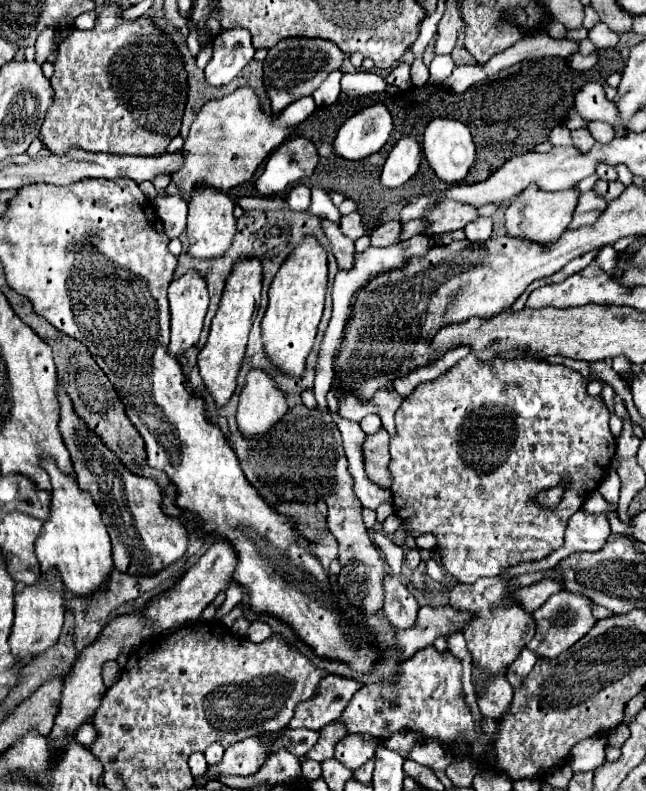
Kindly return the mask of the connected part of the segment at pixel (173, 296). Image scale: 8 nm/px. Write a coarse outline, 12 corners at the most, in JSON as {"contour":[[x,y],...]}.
{"contour":[[196,272],[168,286],[172,356],[196,346],[208,310]]}

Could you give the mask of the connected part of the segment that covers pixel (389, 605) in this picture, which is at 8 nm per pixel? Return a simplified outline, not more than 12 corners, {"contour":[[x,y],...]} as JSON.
{"contour":[[386,574],[384,612],[396,628],[414,626],[416,598]]}

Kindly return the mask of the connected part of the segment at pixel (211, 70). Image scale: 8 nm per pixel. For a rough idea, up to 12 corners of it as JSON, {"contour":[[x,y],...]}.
{"contour":[[248,30],[214,38],[204,68],[210,86],[228,84],[254,58]]}

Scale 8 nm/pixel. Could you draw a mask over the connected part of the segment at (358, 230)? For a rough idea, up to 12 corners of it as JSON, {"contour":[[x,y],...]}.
{"contour":[[358,212],[342,216],[340,230],[350,240],[370,232]]}

